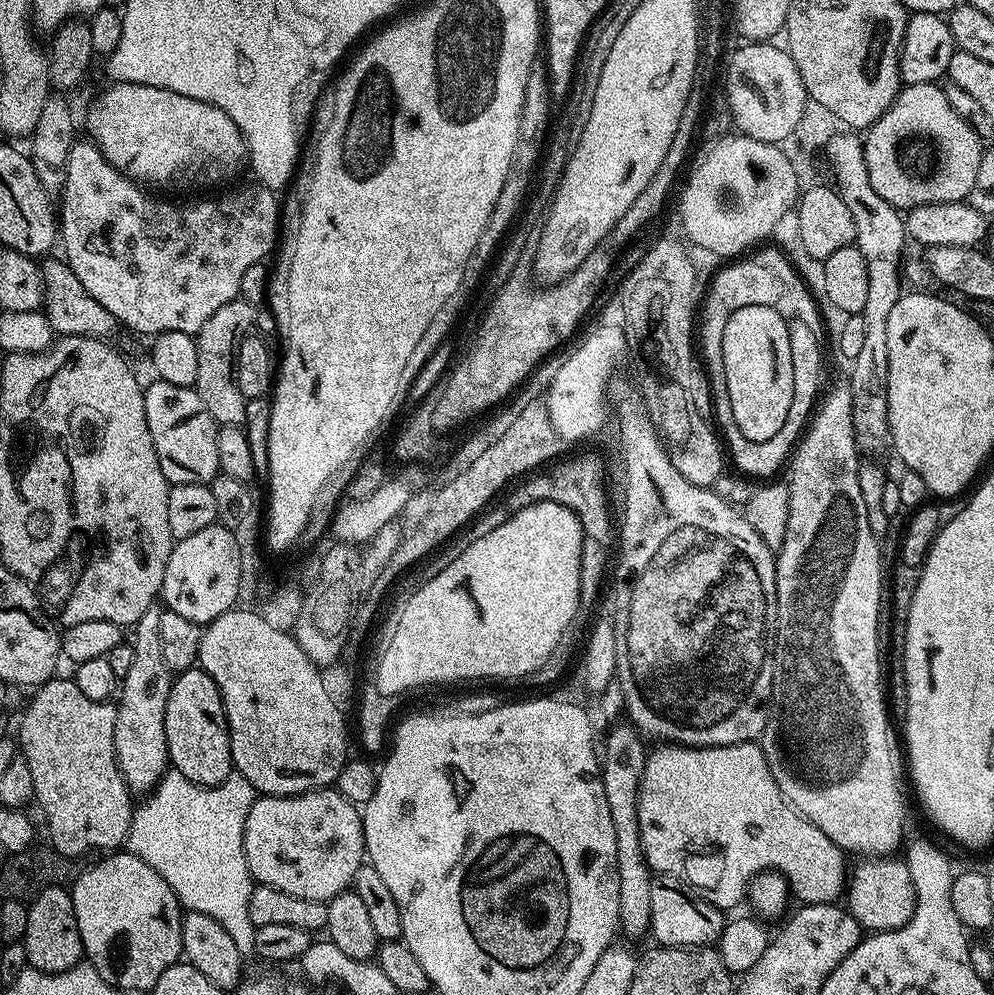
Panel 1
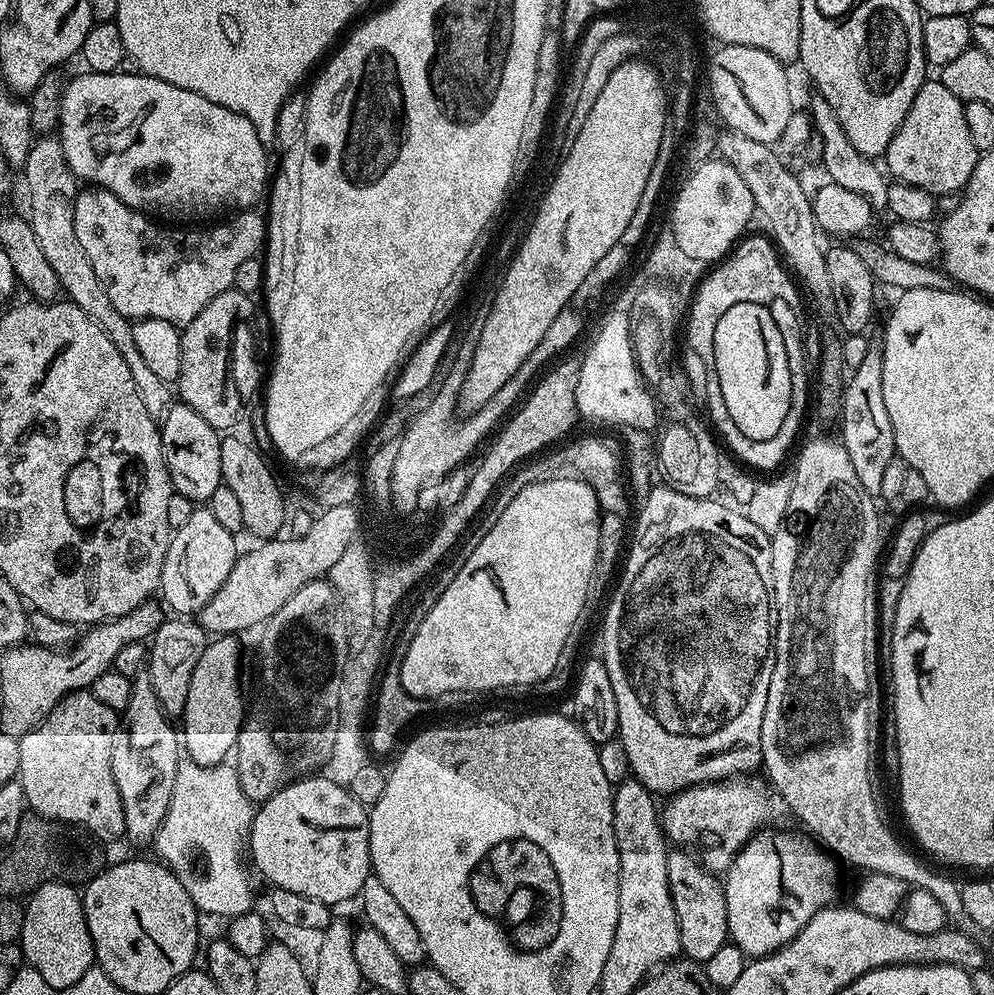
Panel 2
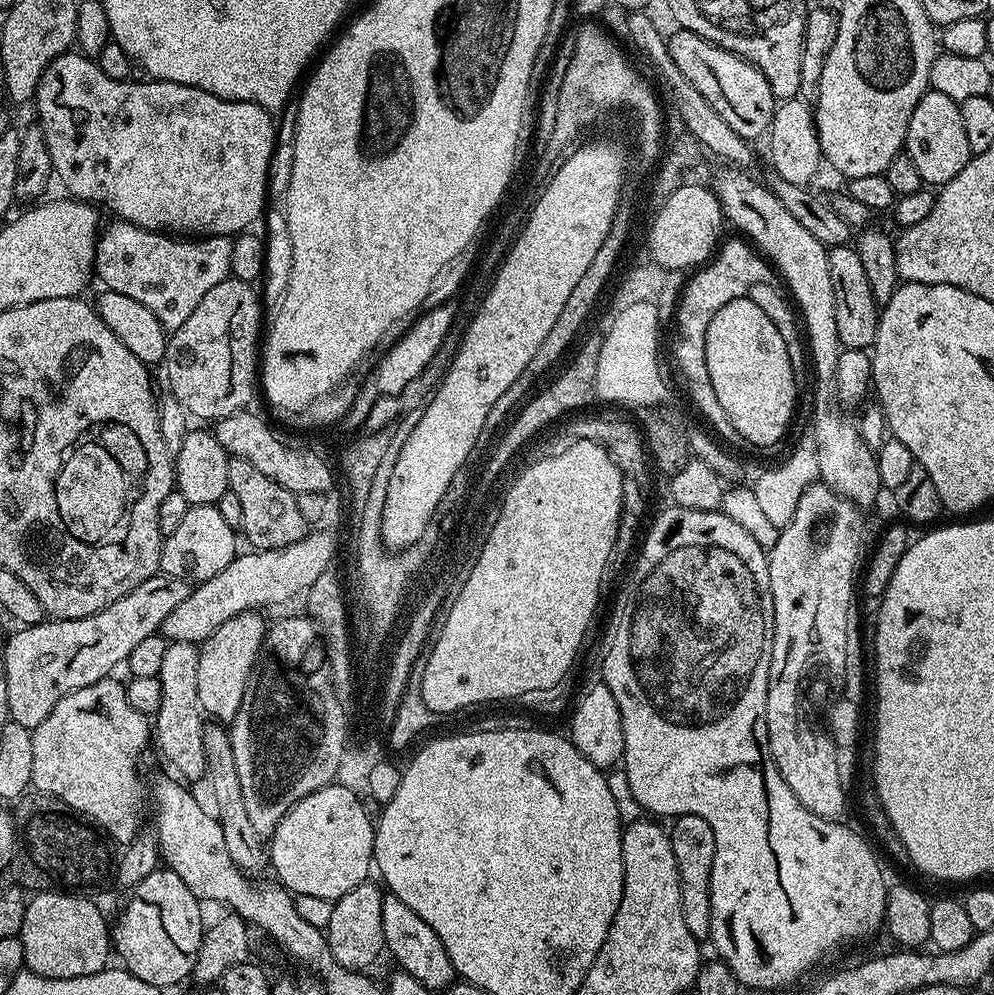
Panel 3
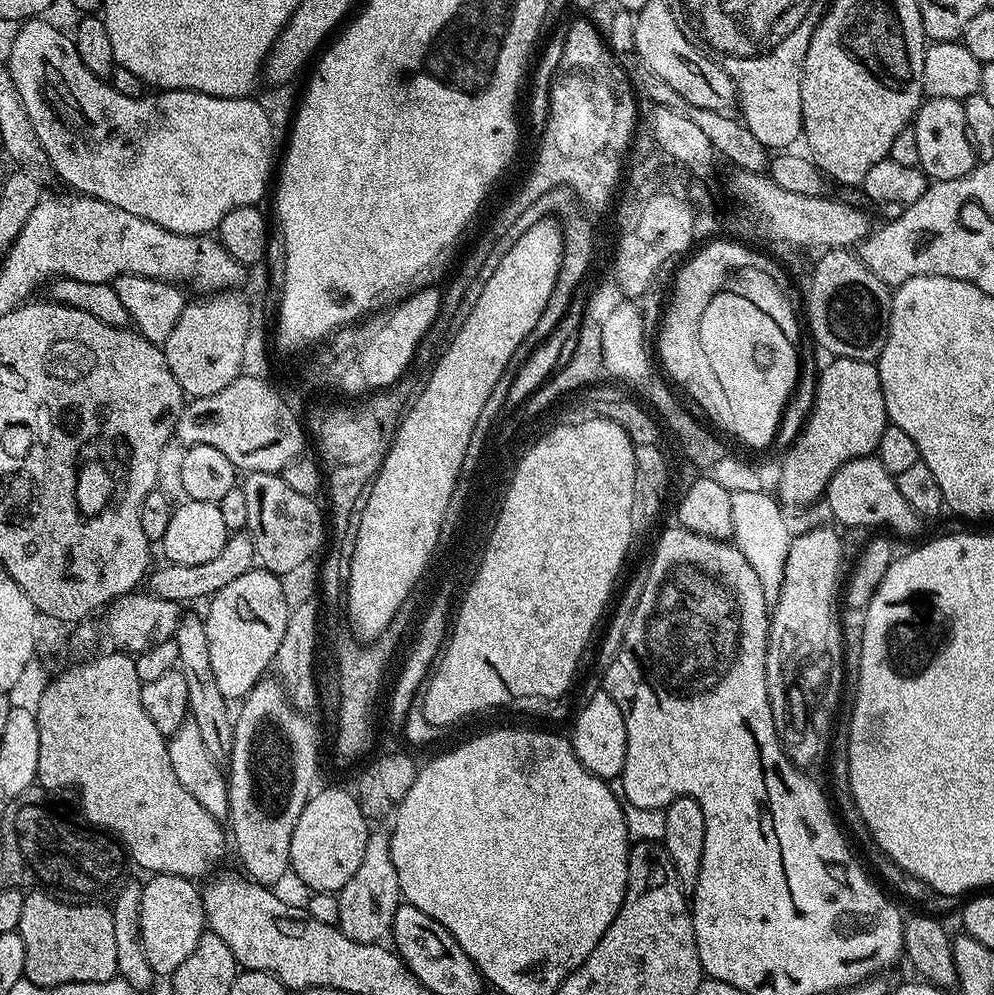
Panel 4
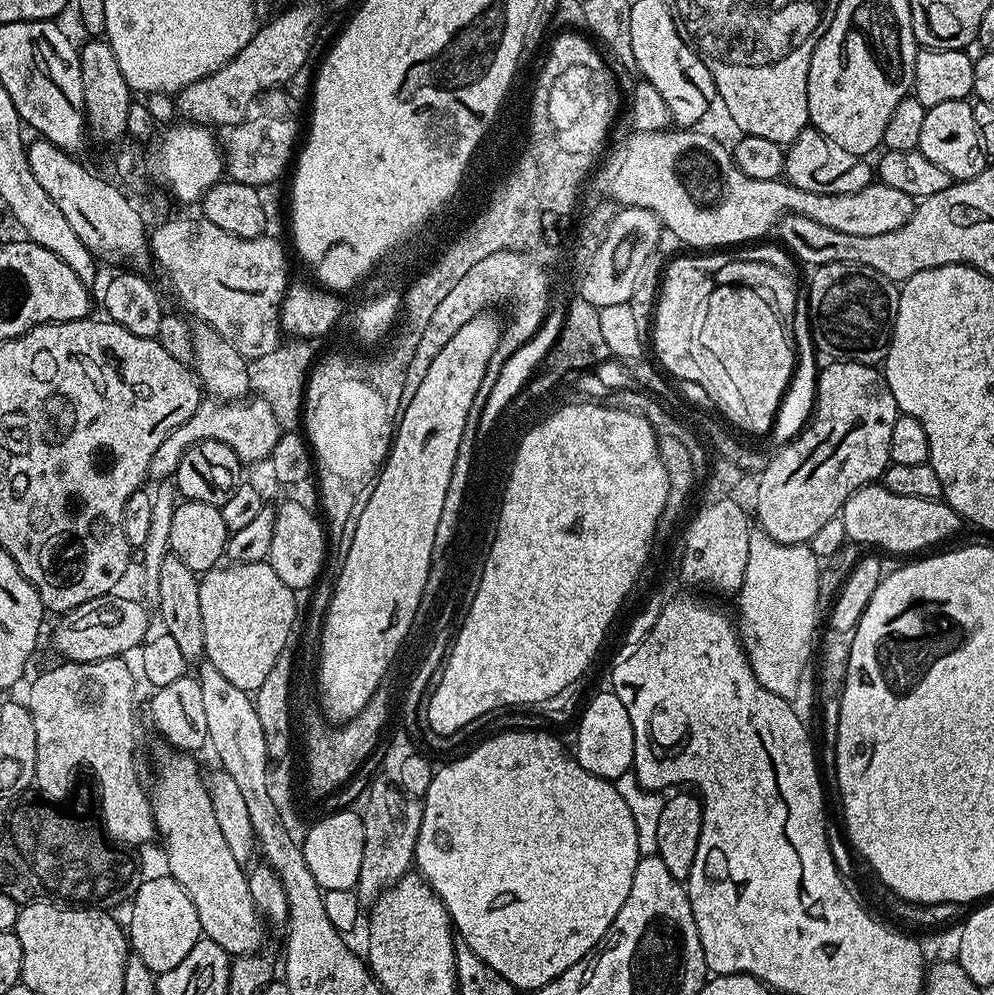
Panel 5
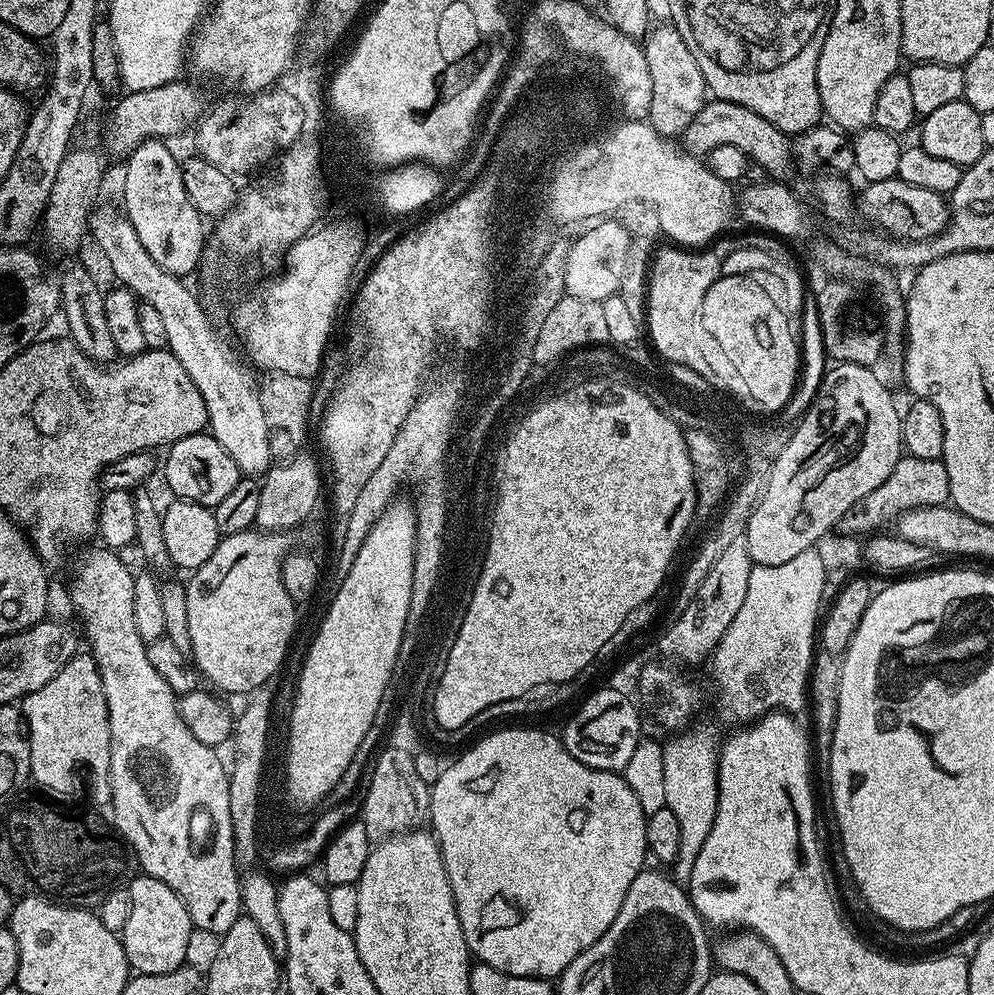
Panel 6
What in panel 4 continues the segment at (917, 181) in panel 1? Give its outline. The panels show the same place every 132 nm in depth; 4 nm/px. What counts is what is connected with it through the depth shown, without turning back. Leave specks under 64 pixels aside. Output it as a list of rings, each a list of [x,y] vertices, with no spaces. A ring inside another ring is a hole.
[[[928,98],[921,103],[910,125],[918,141],[918,166],[929,181],[953,180],[970,174],[978,163],[968,137],[964,105],[954,98]]]

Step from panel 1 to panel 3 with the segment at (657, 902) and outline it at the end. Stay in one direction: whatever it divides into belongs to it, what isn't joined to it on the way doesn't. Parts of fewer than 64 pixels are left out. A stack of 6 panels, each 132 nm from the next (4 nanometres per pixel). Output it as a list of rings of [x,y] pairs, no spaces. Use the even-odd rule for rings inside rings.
[[[686,814],[675,817],[670,824],[670,835],[674,846],[674,858],[678,862],[678,878],[680,879],[680,897],[682,898],[682,918],[686,918],[686,930],[694,934],[698,941],[707,941],[710,937],[710,870],[714,866],[714,830],[710,830],[710,822],[698,814]]]

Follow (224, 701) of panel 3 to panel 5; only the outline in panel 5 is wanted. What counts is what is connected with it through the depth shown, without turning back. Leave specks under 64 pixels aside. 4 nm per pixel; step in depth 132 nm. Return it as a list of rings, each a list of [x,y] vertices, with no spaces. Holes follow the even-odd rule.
[[[267,562],[259,564],[234,564],[229,563],[228,568],[225,566],[217,566],[210,572],[203,573],[199,577],[200,589],[198,590],[198,603],[202,606],[202,634],[204,635],[204,654],[207,663],[218,666],[219,672],[228,679],[234,682],[234,686],[238,686],[238,690],[252,694],[258,686],[262,686],[262,681],[265,680],[266,674],[270,674],[270,666],[274,666],[274,662],[278,662],[280,655],[286,651],[288,645],[288,635],[292,632],[292,623],[296,620],[296,600],[293,589],[287,588],[282,582],[282,578],[278,578],[278,574],[274,574],[274,570]]]

